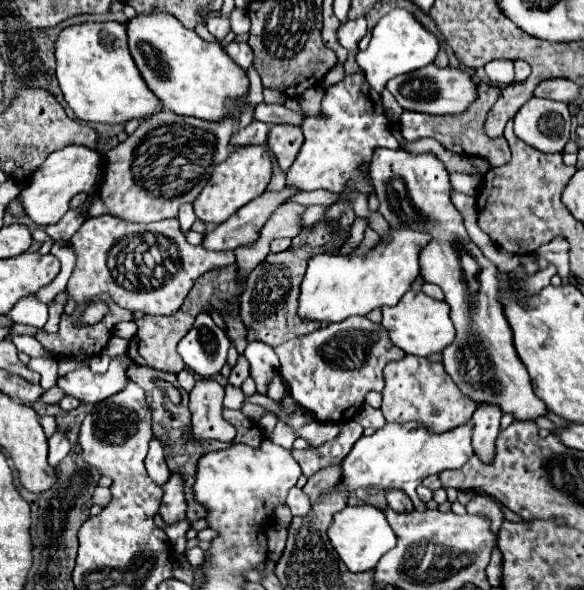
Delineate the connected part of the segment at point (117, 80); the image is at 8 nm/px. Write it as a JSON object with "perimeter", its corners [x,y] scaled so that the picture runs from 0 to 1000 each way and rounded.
{"perimeter":[[[144,37],[110,47],[96,71],[92,71],[92,92],[96,92],[96,132],[103,139],[103,153],[116,173],[116,180],[127,186],[127,193],[137,203],[147,207],[182,207],[182,210],[202,210],[219,207],[223,200],[250,200],[264,193],[274,183],[274,169],[250,149],[247,132],[240,129],[216,75],[216,44],[202,37]]]}

